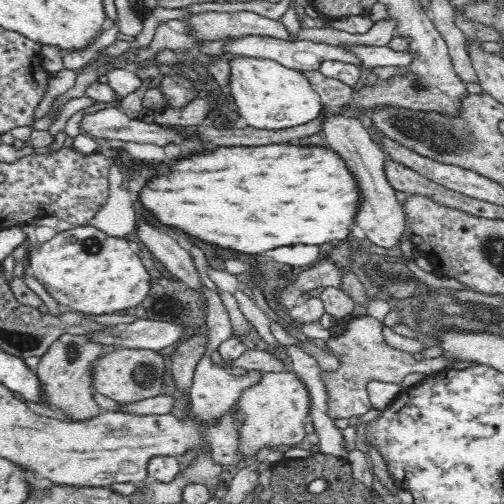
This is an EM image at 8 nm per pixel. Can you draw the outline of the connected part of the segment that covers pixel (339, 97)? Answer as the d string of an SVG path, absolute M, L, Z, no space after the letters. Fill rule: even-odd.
M320 69L302 72L314 91L320 95L324 105L343 107L351 99L352 87L321 74Z

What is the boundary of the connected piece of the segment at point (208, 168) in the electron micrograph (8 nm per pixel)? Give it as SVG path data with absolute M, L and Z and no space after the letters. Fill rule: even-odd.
M296 142L220 148L208 156L180 160L170 178L150 180L150 184L140 192L140 200L158 220L162 220L162 224L176 226L224 248L258 254L278 246L320 246L346 240L350 226L356 220L362 194L356 176L350 174L348 164L336 150L326 146L302 146Z

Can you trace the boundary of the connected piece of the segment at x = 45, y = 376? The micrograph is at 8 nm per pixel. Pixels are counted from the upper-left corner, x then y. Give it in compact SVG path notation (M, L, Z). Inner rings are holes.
M64 334L60 336L52 346L39 357L39 365L36 370L38 377L42 379L42 387L47 402L56 409L71 414L73 420L89 419L100 414L98 402L94 399L94 366L96 362L112 351L113 347L94 341L90 335Z

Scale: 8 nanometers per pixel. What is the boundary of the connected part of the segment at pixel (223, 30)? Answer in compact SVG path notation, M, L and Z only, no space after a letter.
M204 12L184 19L195 28L195 33L205 41L218 41L234 36L270 36L289 40L290 34L281 20L262 18L252 12Z

